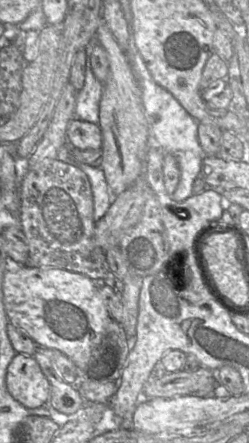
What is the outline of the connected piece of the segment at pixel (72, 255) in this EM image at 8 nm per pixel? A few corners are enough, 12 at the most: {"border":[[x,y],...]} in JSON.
{"border":[[44,159],[19,186],[27,267],[103,281],[90,180]]}

